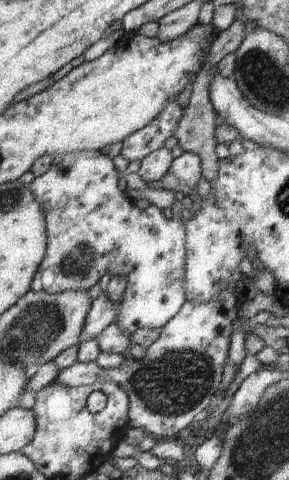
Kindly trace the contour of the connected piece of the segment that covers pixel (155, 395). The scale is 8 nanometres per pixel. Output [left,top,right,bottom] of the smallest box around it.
[54,290,240,440]

